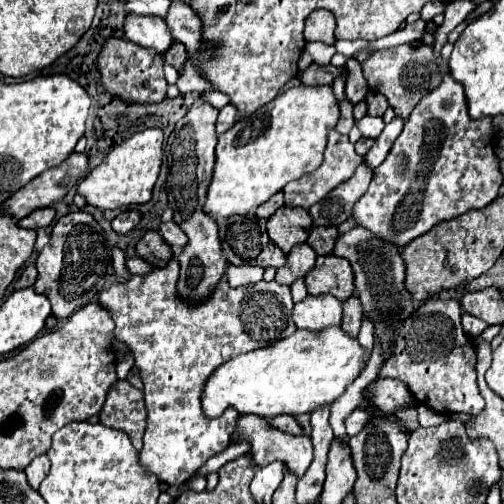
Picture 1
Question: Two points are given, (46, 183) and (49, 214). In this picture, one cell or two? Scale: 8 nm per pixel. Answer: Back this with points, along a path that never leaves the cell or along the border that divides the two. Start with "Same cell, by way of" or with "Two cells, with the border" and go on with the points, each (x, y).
Two cells, with the border (17, 221), (19, 221), (21, 218), (24, 218), (25, 216), (28, 216), (31, 212), (34, 212), (39, 208), (51, 207)

